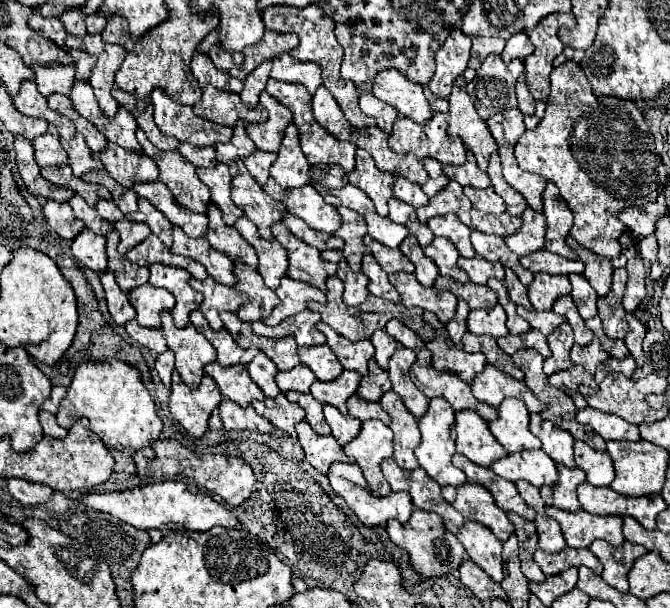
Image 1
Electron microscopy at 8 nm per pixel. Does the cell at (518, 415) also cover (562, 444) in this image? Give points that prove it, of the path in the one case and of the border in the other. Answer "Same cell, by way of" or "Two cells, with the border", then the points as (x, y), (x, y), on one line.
Two cells, with the border (531, 415), (529, 419), (529, 429), (532, 431), (532, 434), (535, 434), (537, 436), (537, 439), (541, 440), (541, 449)

